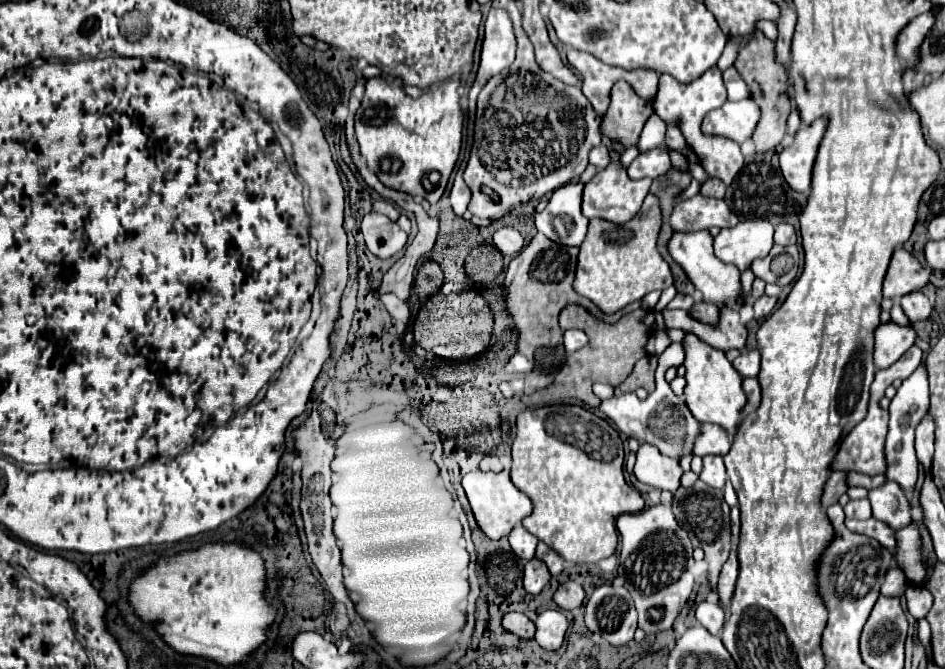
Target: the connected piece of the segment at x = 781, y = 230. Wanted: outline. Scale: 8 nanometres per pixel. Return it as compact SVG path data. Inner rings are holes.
M781 223L777 229L775 229L775 243L777 245L793 245L797 241L795 237L795 229L787 223Z

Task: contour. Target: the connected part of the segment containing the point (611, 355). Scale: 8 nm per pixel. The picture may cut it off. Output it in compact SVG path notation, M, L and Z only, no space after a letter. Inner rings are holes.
M567 305L561 315L559 315L559 325L561 329L569 329L569 327L577 327L583 329L583 333L587 333L589 337L589 345L585 345L583 349L569 353L563 367L559 369L559 373L553 377L553 383L541 391L537 391L533 395L533 399L529 401L529 405L551 405L551 403L559 403L565 399L577 399L589 407L599 407L601 399L595 397L593 393L593 385L595 383L607 383L617 387L619 383L623 383L627 379L627 375L633 371L633 365L645 357L645 343L651 335L651 331L643 325L641 317L645 311L637 309L631 311L627 315L623 315L617 323L607 325L595 317L591 317L583 307L577 305Z

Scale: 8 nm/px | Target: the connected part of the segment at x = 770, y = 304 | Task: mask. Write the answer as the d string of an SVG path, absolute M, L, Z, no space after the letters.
M767 295L759 297L759 299L753 303L753 309L755 309L755 319L765 319L765 317L773 311L775 303L777 303L777 299L775 299L775 297L767 297Z

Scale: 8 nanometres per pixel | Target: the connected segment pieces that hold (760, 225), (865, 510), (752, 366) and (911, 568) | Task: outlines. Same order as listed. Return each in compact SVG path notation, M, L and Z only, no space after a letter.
M765 219L741 221L735 227L721 229L713 247L723 263L731 263L743 273L751 267L753 259L763 259L771 251L773 225Z
M859 499L859 501L849 501L845 507L845 517L847 519L869 519L871 517L871 505L869 499Z
M751 349L751 351L741 353L733 361L733 367L741 373L741 377L757 377L757 373L759 373L759 361L761 361L761 353L757 349Z
M917 521L895 531L895 539L897 551L893 553L893 557L897 561L897 567L905 573L911 585L923 585L929 565L923 559L923 539L917 529Z

